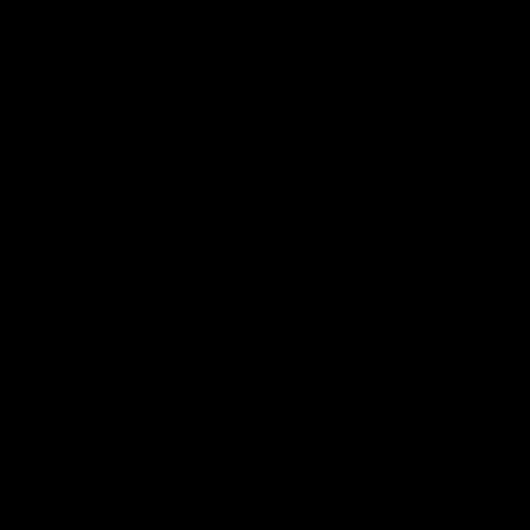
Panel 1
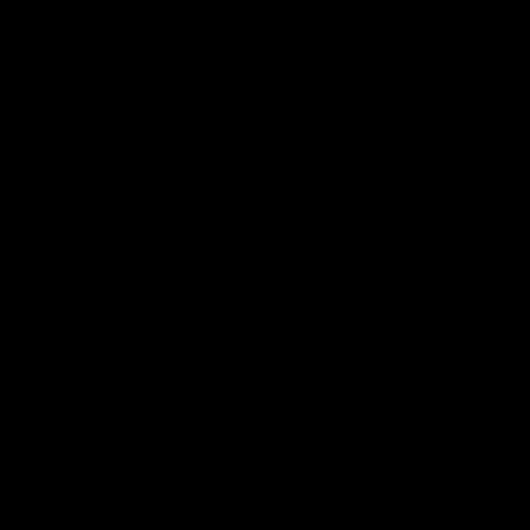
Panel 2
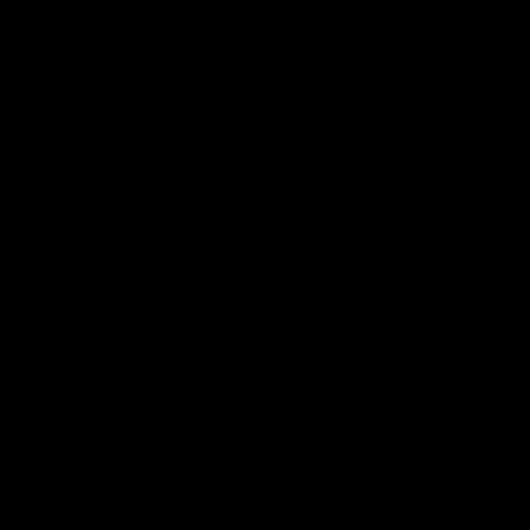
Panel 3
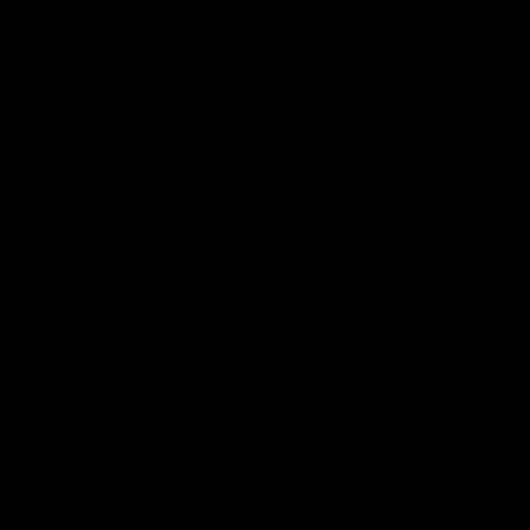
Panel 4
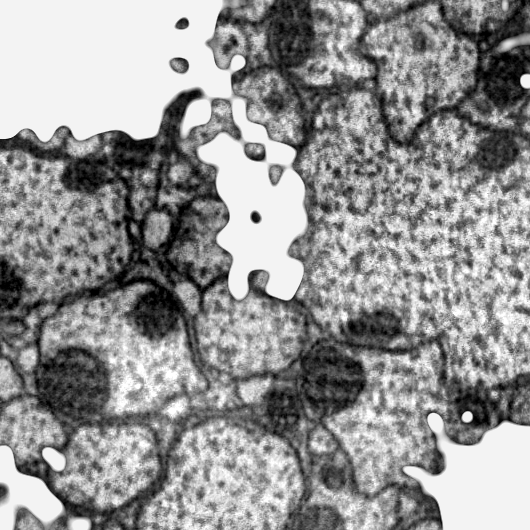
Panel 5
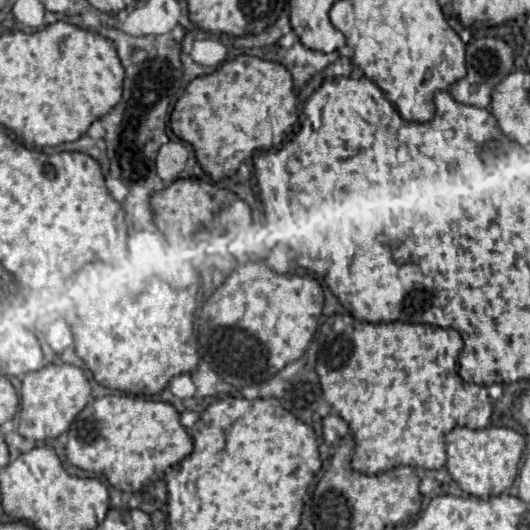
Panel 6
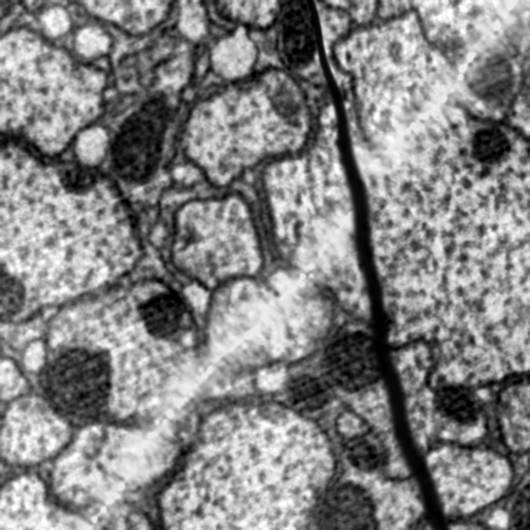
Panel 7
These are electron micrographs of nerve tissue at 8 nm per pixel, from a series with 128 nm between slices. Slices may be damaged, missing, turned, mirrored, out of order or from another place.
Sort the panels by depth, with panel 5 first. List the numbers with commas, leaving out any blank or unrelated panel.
5, 7, 6

